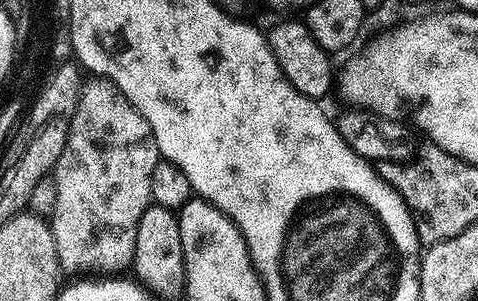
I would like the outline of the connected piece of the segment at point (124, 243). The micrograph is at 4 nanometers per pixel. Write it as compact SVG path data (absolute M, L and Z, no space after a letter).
M100 78L90 79L84 85L77 112L70 124L67 146L63 150L56 168L51 173L59 190L59 202L55 202L55 210L51 217L51 227L55 238L57 263L64 271L66 268L69 272L77 272L73 274L119 274L132 265L133 255L135 254L135 234L139 230L139 218L143 218L143 214L149 209L149 205L153 203L151 174L155 174L157 163L159 163L157 143L155 142L155 134L151 130L151 126L147 126L147 118L143 118L143 114L139 114L139 110L135 110L135 106L131 106L131 102L127 102L127 98L111 81Z

